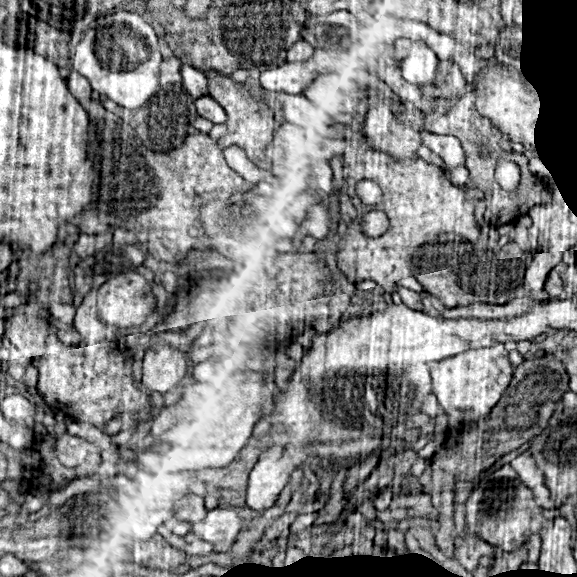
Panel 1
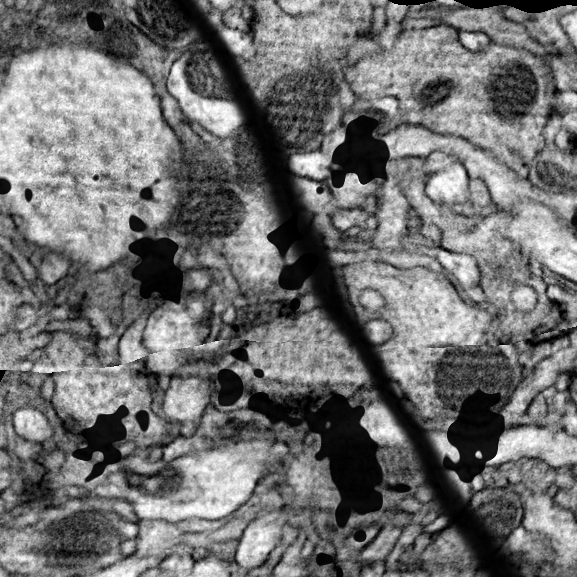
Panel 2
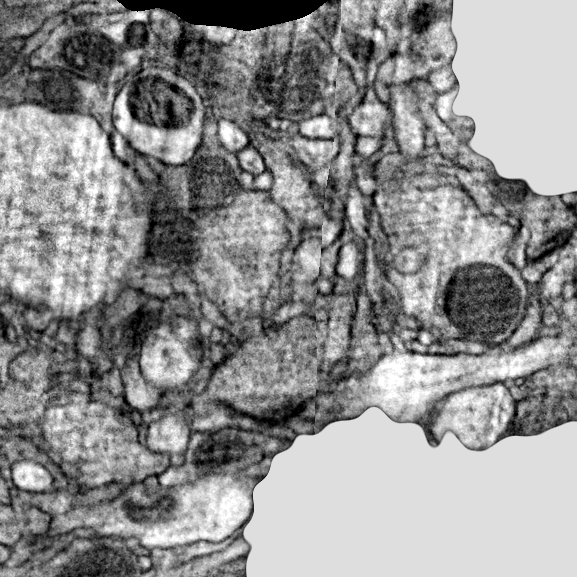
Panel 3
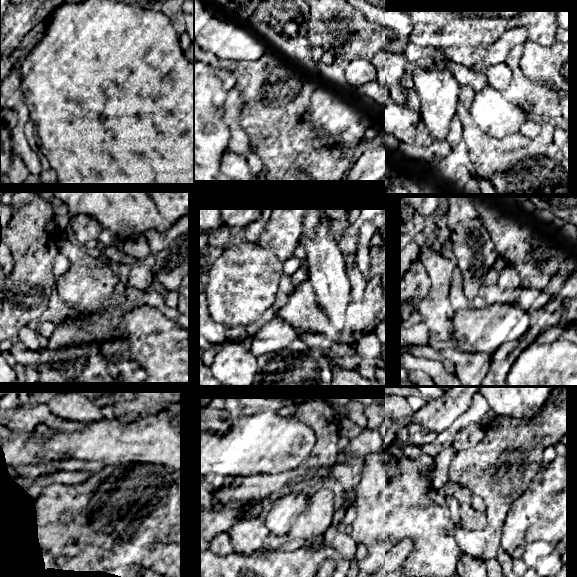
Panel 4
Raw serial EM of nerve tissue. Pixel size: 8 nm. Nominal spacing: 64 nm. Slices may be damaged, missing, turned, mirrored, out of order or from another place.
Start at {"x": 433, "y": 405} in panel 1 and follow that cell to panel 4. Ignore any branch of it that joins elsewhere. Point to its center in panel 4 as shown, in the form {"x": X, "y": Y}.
{"x": 471, "y": 369}

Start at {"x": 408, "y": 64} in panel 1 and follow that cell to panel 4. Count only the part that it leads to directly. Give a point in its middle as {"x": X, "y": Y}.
{"x": 489, "y": 110}

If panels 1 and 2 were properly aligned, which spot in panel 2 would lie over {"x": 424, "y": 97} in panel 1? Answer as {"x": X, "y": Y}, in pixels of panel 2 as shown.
{"x": 444, "y": 213}

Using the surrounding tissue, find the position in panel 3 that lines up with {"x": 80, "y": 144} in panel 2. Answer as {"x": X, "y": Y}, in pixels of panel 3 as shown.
{"x": 37, "y": 194}

